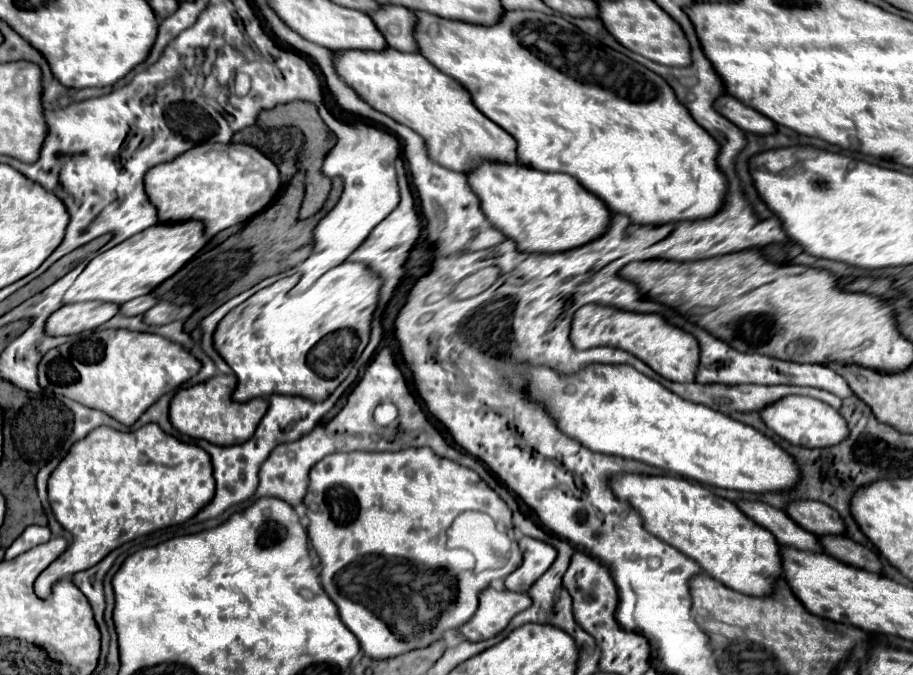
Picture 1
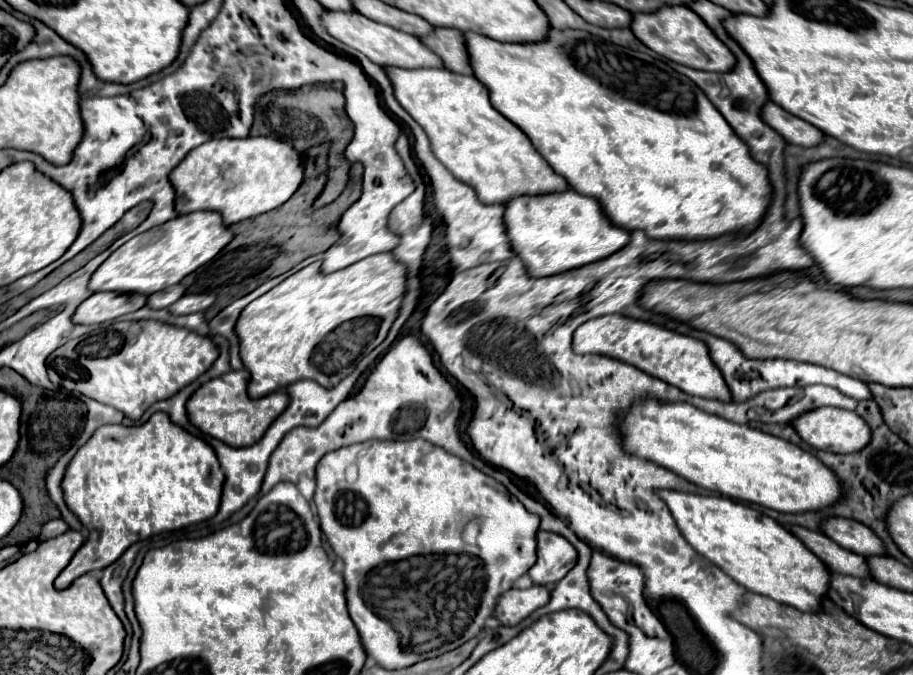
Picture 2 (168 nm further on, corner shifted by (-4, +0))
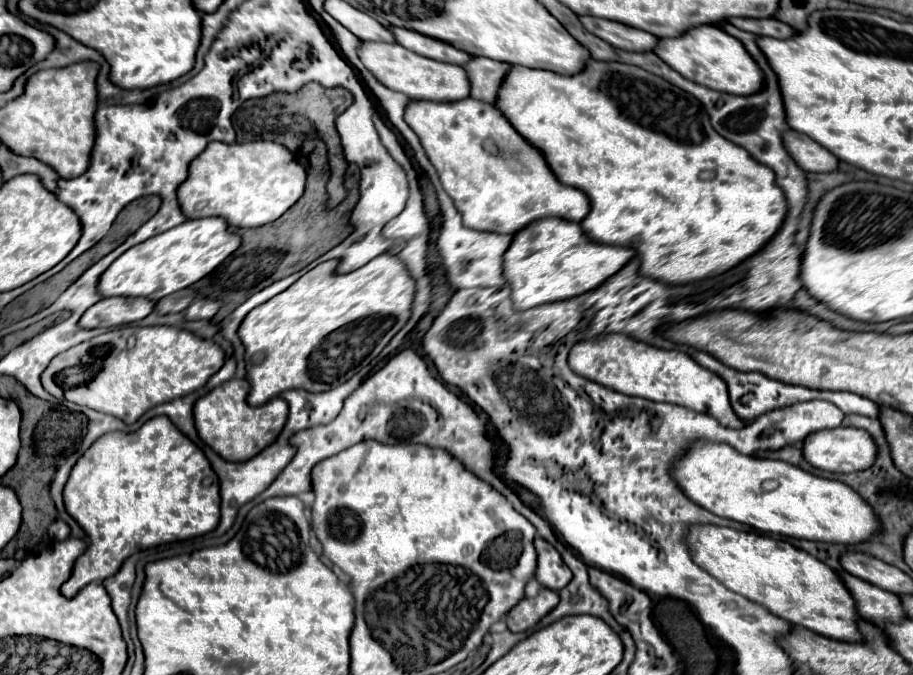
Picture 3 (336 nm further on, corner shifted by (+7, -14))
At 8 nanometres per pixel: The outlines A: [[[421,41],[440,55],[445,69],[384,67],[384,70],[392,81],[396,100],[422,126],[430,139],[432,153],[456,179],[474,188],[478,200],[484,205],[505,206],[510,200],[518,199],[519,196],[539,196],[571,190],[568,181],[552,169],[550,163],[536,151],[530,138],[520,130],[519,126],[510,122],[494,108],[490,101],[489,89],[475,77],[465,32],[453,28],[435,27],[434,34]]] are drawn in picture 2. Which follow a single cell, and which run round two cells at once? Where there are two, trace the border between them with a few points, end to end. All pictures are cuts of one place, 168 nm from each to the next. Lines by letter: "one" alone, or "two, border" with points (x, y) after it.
A: two, border (445, 69), (460, 74), (474, 77)

